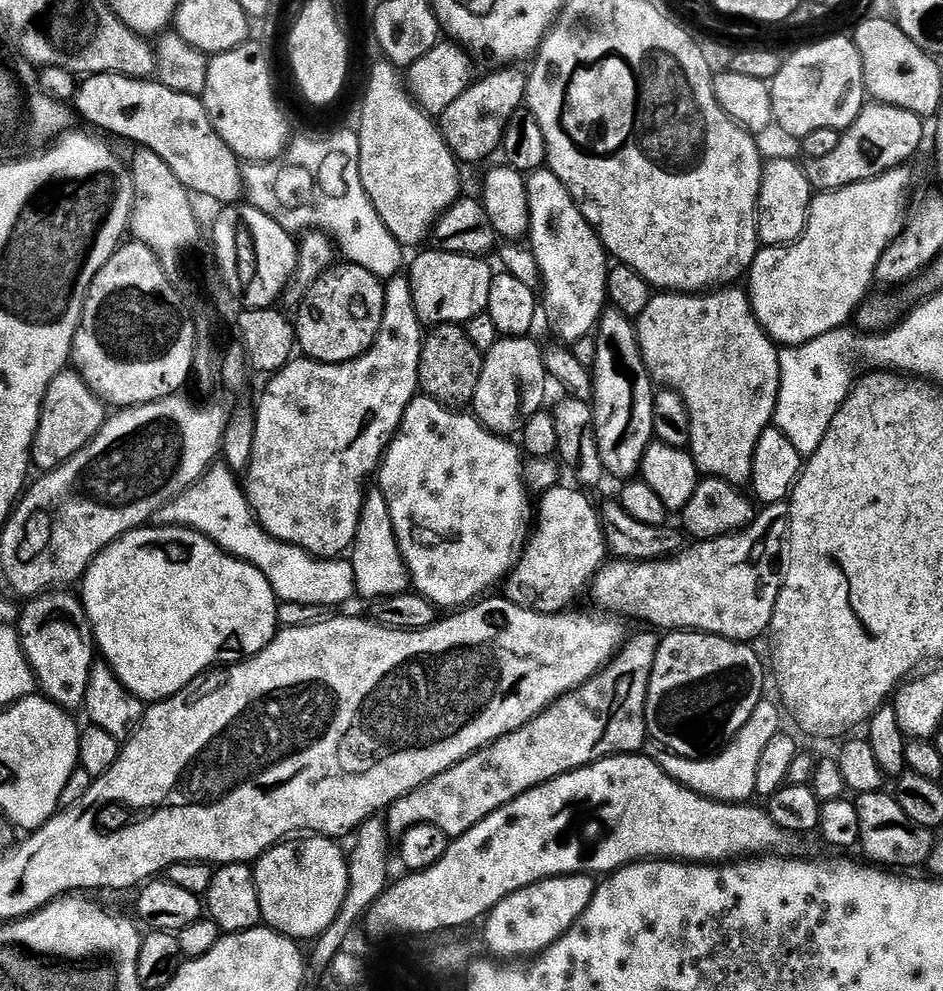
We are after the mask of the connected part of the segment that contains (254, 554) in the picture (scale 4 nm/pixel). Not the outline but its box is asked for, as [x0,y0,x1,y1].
[152,462,357,608]

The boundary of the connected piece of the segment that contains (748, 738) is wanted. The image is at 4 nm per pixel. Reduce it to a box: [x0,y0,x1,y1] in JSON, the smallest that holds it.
[650,698,782,802]

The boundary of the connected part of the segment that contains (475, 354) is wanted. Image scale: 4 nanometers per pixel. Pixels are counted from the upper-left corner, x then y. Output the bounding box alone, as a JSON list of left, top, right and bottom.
[419,324,485,410]

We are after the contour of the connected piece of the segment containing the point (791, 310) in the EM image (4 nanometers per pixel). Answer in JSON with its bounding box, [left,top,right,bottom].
[746,166,908,346]

